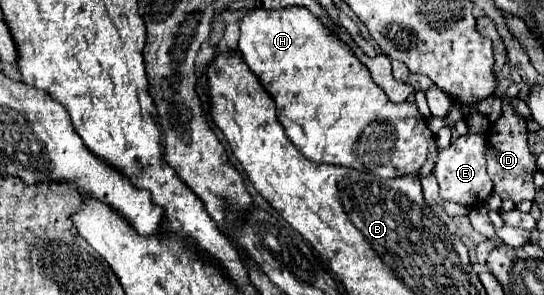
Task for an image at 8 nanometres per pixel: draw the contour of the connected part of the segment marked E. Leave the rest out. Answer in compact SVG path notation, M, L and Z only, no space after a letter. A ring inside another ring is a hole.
M473 113L473 115L469 115L469 123L471 123L471 133L453 141L449 149L439 151L433 175L439 181L441 197L445 201L473 207L473 205L483 205L491 197L493 185L491 185L491 179L487 175L487 161L485 161L487 149L485 149L485 139L481 137L481 131L487 127L489 121L481 113Z

